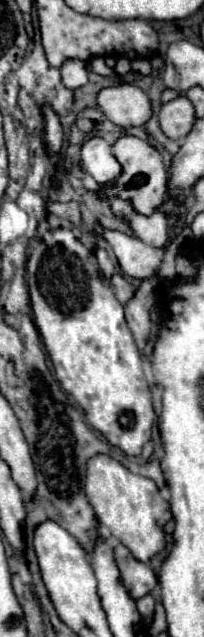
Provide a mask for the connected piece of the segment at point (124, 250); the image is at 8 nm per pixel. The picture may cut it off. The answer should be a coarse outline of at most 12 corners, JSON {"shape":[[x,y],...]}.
{"shape":[[103,229],[123,273],[149,279],[159,271],[163,249],[133,235]]}

